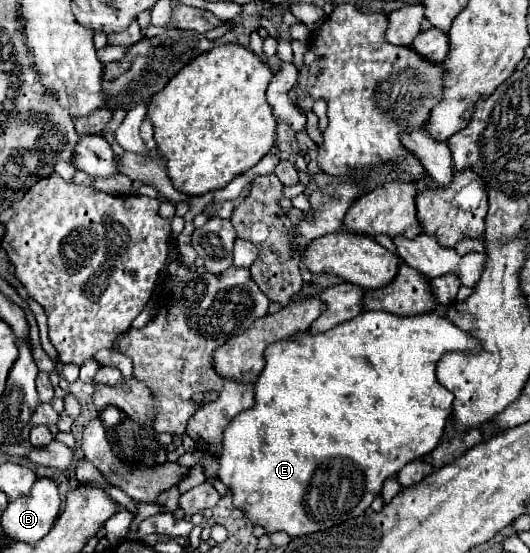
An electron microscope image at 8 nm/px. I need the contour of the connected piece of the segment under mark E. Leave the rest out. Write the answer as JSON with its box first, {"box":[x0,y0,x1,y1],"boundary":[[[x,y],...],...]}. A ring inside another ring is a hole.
{"box":[218,312,480,536],"boundary":[[[364,312],[344,324],[334,326],[328,332],[322,334],[312,334],[310,330],[298,332],[286,340],[278,340],[266,348],[266,366],[260,372],[254,390],[256,390],[256,402],[252,410],[240,412],[224,430],[222,438],[222,452],[218,458],[218,478],[224,486],[230,488],[234,506],[244,512],[244,516],[260,524],[268,534],[272,532],[286,532],[288,536],[302,536],[302,534],[312,534],[318,530],[332,528],[340,522],[346,522],[348,518],[356,518],[364,514],[366,508],[370,508],[372,500],[380,494],[384,480],[398,474],[402,466],[406,466],[412,460],[418,460],[432,452],[444,434],[444,426],[448,422],[448,416],[452,414],[452,400],[454,396],[438,382],[436,378],[436,364],[442,354],[454,352],[454,350],[480,350],[480,344],[466,334],[464,330],[458,330],[450,320],[446,320],[440,314],[422,314],[422,316],[394,316],[388,312]]]}

